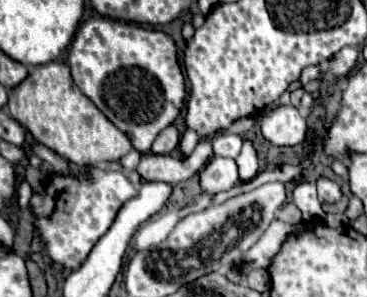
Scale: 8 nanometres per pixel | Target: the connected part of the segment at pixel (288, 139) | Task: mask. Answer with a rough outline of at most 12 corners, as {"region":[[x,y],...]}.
{"region":[[293,106],[259,114],[273,146],[305,142],[307,120]]}

